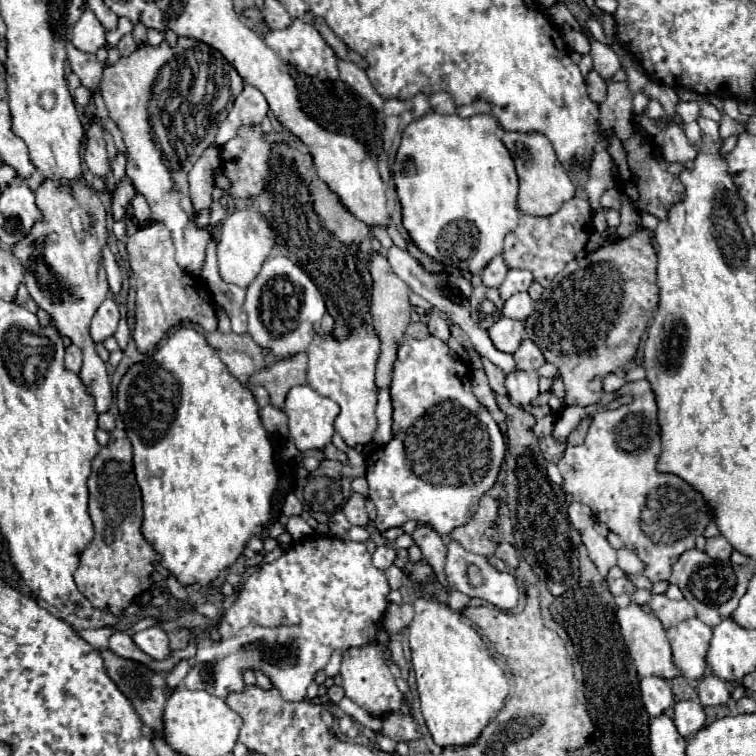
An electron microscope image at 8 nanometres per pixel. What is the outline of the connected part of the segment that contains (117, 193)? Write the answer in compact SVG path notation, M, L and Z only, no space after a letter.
M125 178L121 184L117 184L117 188L113 190L113 202L111 202L111 210L113 210L113 220L121 220L125 216L127 206L131 204L131 198L135 196L135 188L133 184Z

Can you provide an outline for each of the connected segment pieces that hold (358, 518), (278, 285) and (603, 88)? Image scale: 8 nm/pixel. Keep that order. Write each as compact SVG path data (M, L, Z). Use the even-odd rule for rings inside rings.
M353 492L347 500L347 504L343 506L343 514L347 516L347 520L351 524L357 524L357 526L367 526L369 524L369 516L365 512L365 498L357 492Z
M281 254L265 260L257 278L247 286L247 298L243 308L249 316L251 338L261 348L271 350L279 358L305 352L313 336L317 334L323 314L327 312L317 286L309 280L309 276L305 276L305 272L301 272L301 268L293 266L293 262Z
M595 70L589 72L585 80L587 80L587 92L589 92L591 100L601 104L605 100L605 96L607 96L607 84L605 84L605 80Z

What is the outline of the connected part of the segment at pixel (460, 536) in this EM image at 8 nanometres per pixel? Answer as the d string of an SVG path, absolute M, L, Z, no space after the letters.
M489 494L481 496L475 516L469 520L469 524L453 530L453 538L473 554L493 556L497 548L497 512L497 500Z

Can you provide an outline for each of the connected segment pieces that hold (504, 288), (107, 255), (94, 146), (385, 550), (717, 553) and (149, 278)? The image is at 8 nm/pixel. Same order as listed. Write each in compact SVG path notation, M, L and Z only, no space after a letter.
M509 270L505 282L499 286L501 300L507 300L517 292L527 292L531 282L533 282L533 274L529 270Z
M109 244L103 246L103 260L105 260L105 268L107 268L107 276L109 276L109 288L111 292L119 292L121 290L121 272L117 266L117 260L109 248Z
M89 114L91 118L91 126L87 128L85 132L85 152L83 152L83 160L87 164L87 168L97 176L97 178L105 178L109 172L111 172L111 164L109 164L109 158L107 158L107 150L105 150L105 140L103 140L103 128L101 124L93 122L93 116Z
M379 546L373 552L373 566L377 566L379 570L387 570L395 562L395 558L397 558L397 554L391 546Z
M717 536L717 538L709 538L707 544L705 544L705 552L711 556L711 558L717 558L717 560L727 560L733 552L731 544L723 538L723 536Z
M151 222L147 226L141 226L133 236L127 238L127 252L137 286L137 324L133 330L133 338L139 352L145 354L155 350L159 340L181 322L195 322L205 332L217 330L215 302L211 294L205 294L203 288L199 288L197 280L183 268L179 268L175 260L173 240L169 238L169 230L163 224Z

